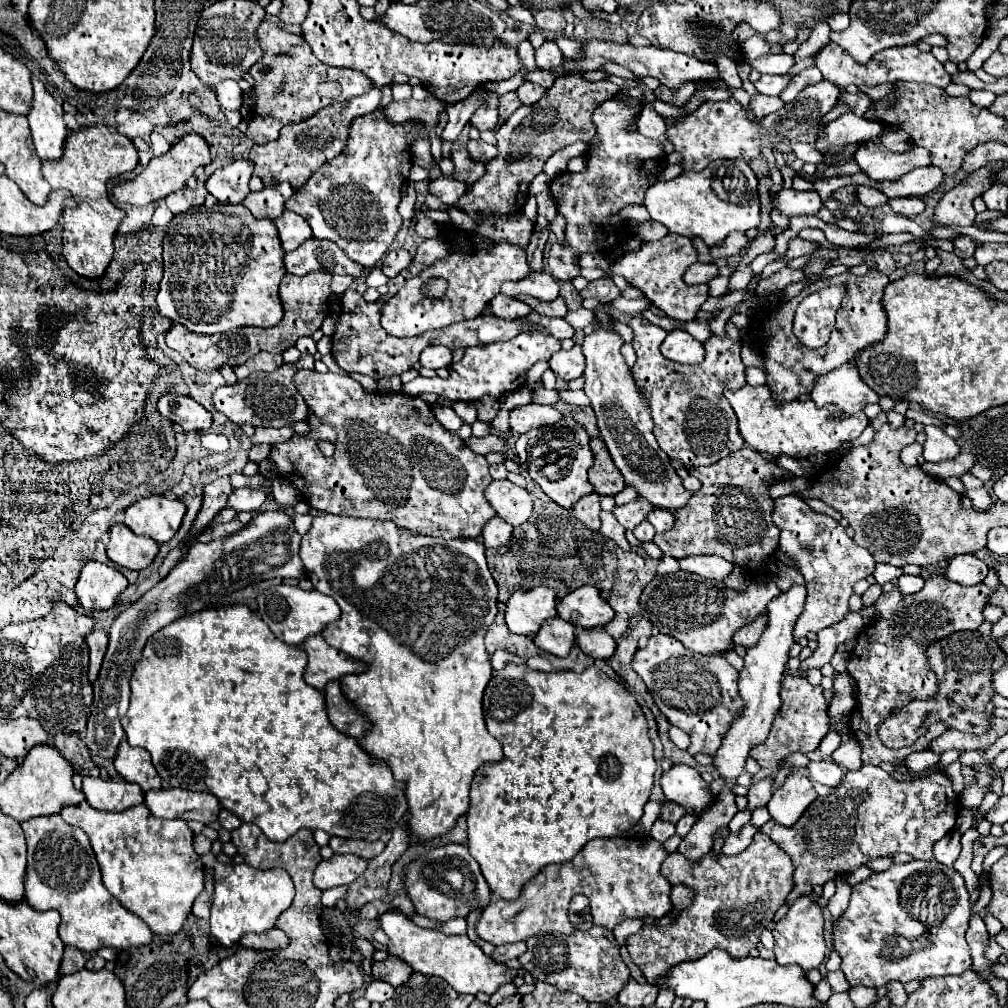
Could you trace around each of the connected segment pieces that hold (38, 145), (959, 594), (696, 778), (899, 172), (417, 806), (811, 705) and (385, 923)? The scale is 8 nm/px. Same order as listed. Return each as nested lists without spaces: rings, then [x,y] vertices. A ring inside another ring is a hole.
[[[33,78],[33,90],[33,106],[27,118],[35,150],[41,160],[59,160],[63,152],[63,142],[69,134],[63,122],[63,108],[53,100],[39,78]]]
[[[931,574],[925,580],[923,590],[917,594],[901,594],[899,590],[891,590],[877,598],[873,604],[877,618],[861,630],[861,636],[857,636],[857,644],[847,664],[847,672],[857,682],[857,714],[861,722],[857,724],[859,730],[853,730],[853,734],[863,748],[863,764],[899,764],[907,754],[927,750],[929,740],[941,736],[947,730],[945,722],[939,720],[929,726],[927,734],[917,738],[915,746],[901,750],[891,750],[879,740],[881,720],[889,718],[911,700],[933,700],[937,696],[939,680],[927,660],[927,648],[953,632],[977,630],[983,622],[981,608],[987,604],[991,590],[993,588],[987,588],[985,584],[961,586],[953,584],[953,580],[947,580],[943,574]]]
[[[677,764],[669,772],[663,772],[661,788],[667,800],[683,806],[687,814],[695,816],[701,816],[717,800],[717,796],[711,792],[711,786],[701,778],[701,774],[685,764]]]
[[[869,140],[865,142],[857,154],[855,160],[861,168],[863,174],[867,174],[873,182],[895,182],[901,176],[905,176],[907,172],[919,168],[919,166],[929,166],[929,154],[925,156],[925,152],[921,148],[913,148],[909,152],[897,154],[887,150],[879,140]]]
[[[321,512],[319,516],[315,516],[311,530],[303,536],[299,556],[305,564],[305,572],[307,572],[309,580],[313,582],[315,590],[331,596],[341,608],[339,622],[331,624],[327,628],[327,632],[323,632],[323,638],[333,648],[369,664],[365,674],[351,674],[351,676],[341,678],[341,686],[343,686],[345,696],[349,700],[353,700],[357,704],[357,708],[361,708],[365,712],[365,716],[369,716],[369,720],[373,720],[373,730],[363,738],[361,746],[365,750],[369,750],[373,756],[383,758],[387,762],[387,766],[391,768],[395,780],[407,782],[407,802],[409,802],[409,820],[407,822],[409,822],[409,830],[413,834],[417,834],[419,840],[429,840],[433,836],[449,832],[455,826],[457,818],[461,814],[465,814],[469,808],[469,786],[471,786],[475,770],[485,762],[497,762],[503,756],[501,742],[487,732],[485,718],[483,718],[483,704],[481,704],[485,686],[491,680],[491,660],[485,650],[483,638],[485,638],[485,632],[489,630],[489,626],[493,624],[493,618],[497,614],[497,592],[499,592],[497,584],[487,568],[483,542],[477,542],[473,538],[441,540],[441,538],[433,538],[433,536],[413,534],[411,530],[399,528],[395,522],[389,522],[389,520],[347,518],[347,516]],[[379,582],[381,582],[381,590],[373,590]]]
[[[785,676],[781,698],[783,698],[783,706],[773,720],[767,740],[763,744],[757,744],[751,748],[751,756],[761,766],[761,772],[757,774],[759,780],[773,776],[777,772],[779,764],[783,762],[783,758],[787,758],[791,752],[809,754],[809,752],[817,750],[821,738],[829,732],[829,716],[827,716],[829,702],[825,700],[821,686],[811,686],[801,676]]]
[[[389,910],[381,916],[381,928],[389,936],[387,952],[391,956],[403,960],[405,964],[409,964],[413,970],[421,974],[445,978],[459,994],[477,994],[477,992],[493,994],[501,984],[511,982],[517,976],[517,970],[495,962],[477,944],[473,944],[467,934],[447,936],[437,930],[419,928],[397,910]]]

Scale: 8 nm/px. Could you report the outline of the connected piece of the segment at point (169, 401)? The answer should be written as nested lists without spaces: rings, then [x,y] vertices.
[[[165,394],[157,402],[157,410],[163,418],[171,420],[173,424],[179,424],[185,432],[207,430],[211,426],[211,412],[207,412],[191,396]]]

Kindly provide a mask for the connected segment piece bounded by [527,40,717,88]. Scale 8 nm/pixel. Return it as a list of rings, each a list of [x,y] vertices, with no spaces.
[[[591,40],[589,44],[583,46],[583,52],[585,52],[585,58],[581,62],[575,62],[575,64],[565,62],[561,68],[553,68],[553,70],[535,70],[535,72],[527,74],[527,80],[533,82],[533,84],[541,84],[543,88],[551,88],[553,86],[553,74],[559,76],[559,74],[569,72],[569,70],[601,70],[601,66],[605,62],[617,62],[617,64],[629,68],[635,76],[641,76],[641,78],[653,76],[667,88],[679,88],[687,80],[717,80],[717,66],[713,62],[705,62],[705,60],[699,60],[697,56],[689,56],[689,54],[683,54],[683,52],[661,50],[661,48],[655,48],[655,46],[635,48],[631,44]]]

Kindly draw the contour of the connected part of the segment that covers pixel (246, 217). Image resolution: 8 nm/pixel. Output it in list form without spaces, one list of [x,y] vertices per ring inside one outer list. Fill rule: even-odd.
[[[215,204],[211,210],[201,210],[199,214],[173,216],[163,238],[165,274],[159,286],[159,314],[199,334],[217,334],[241,326],[271,328],[283,318],[279,298],[279,284],[287,274],[283,256],[285,250],[281,248],[275,224],[265,218],[257,220],[243,204]],[[187,226],[189,236],[197,236],[199,242],[185,242]]]

